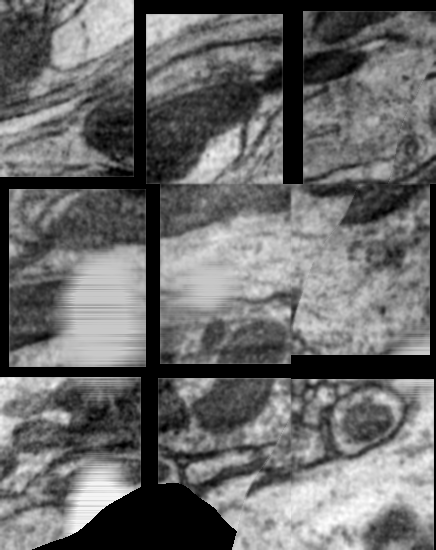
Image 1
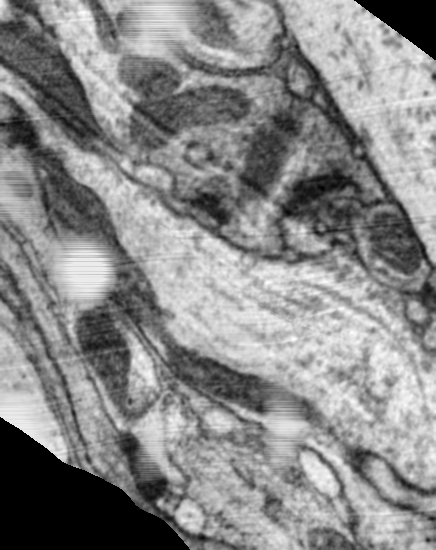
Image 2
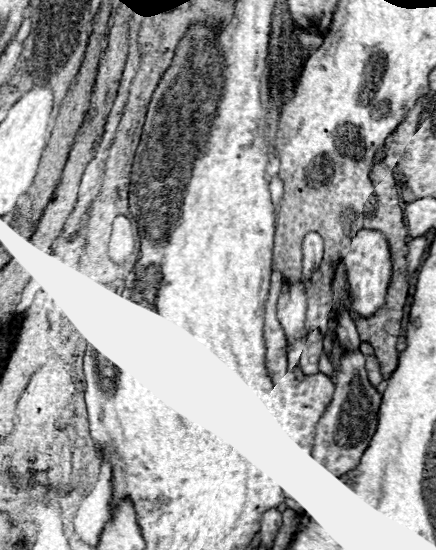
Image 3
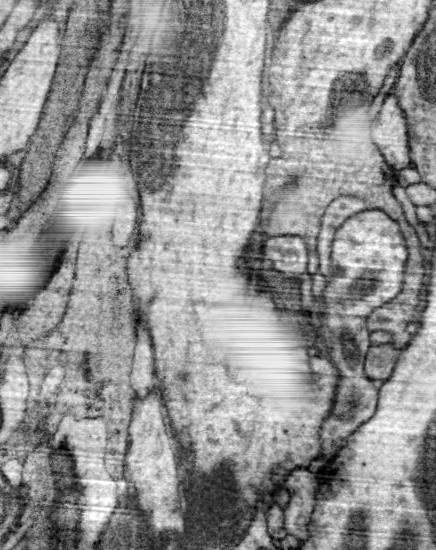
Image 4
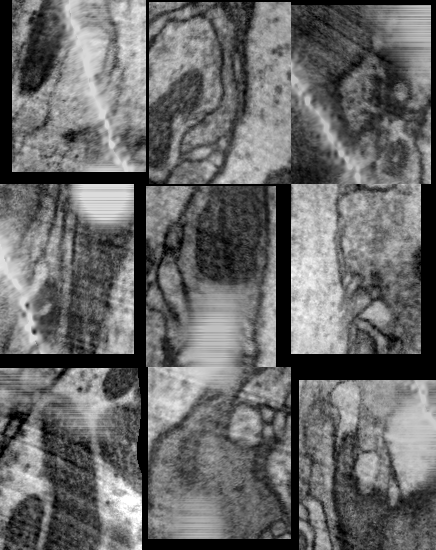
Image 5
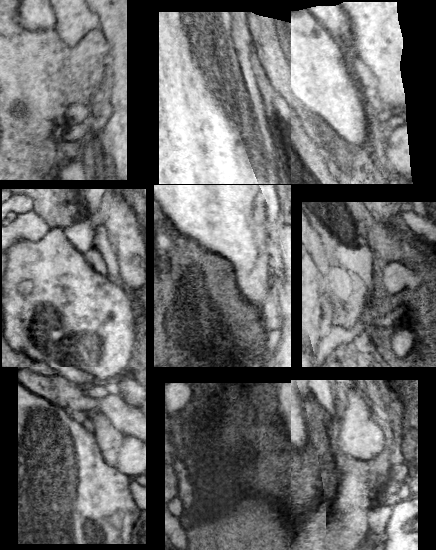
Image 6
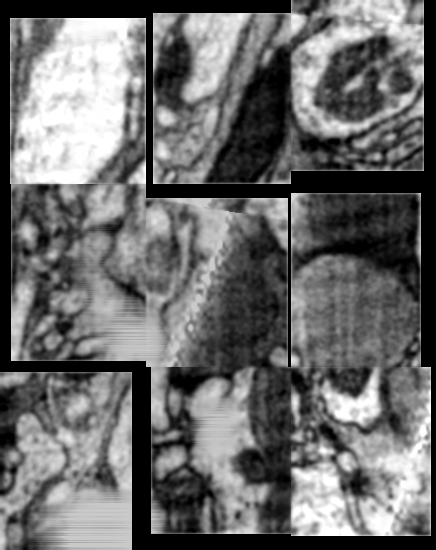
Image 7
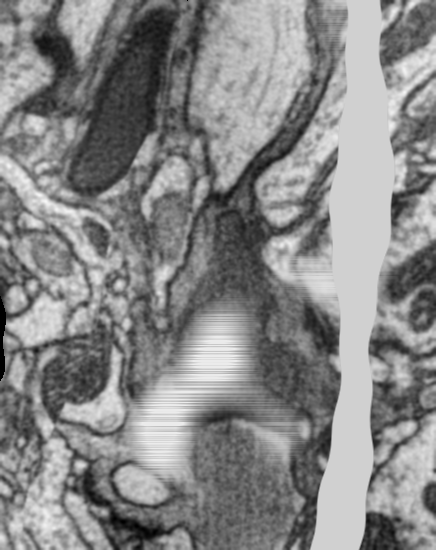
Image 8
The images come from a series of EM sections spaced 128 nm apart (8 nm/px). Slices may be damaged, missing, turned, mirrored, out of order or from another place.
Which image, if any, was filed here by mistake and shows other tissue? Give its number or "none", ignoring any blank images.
none

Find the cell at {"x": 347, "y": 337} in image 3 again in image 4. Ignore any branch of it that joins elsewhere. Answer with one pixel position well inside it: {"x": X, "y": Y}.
{"x": 342, "y": 208}

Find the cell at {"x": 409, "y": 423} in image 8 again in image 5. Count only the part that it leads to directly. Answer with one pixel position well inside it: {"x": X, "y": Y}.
{"x": 400, "y": 91}

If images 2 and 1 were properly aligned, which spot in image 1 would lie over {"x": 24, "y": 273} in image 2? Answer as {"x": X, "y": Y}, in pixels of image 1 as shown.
{"x": 36, "y": 128}

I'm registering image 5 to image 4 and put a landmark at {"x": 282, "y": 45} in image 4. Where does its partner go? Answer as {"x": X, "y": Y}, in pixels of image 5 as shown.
{"x": 352, "y": 225}

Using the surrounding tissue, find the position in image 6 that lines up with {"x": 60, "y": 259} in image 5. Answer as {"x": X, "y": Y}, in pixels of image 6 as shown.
{"x": 281, "y": 128}

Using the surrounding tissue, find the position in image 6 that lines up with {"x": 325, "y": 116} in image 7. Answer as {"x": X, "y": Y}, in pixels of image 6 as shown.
{"x": 102, "y": 357}

